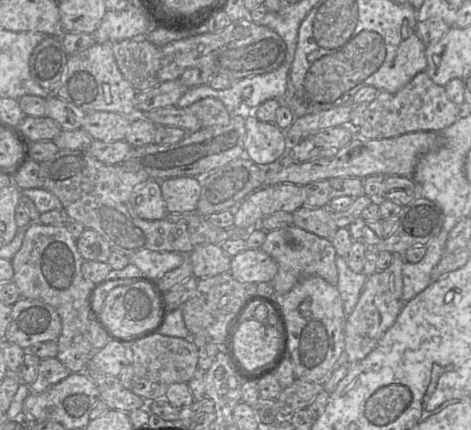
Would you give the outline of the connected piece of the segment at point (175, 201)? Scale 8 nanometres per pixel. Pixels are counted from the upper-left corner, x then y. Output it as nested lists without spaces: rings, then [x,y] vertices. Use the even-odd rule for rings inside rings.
[[[178,177],[160,181],[163,199],[168,213],[197,211],[201,193],[200,178]]]

